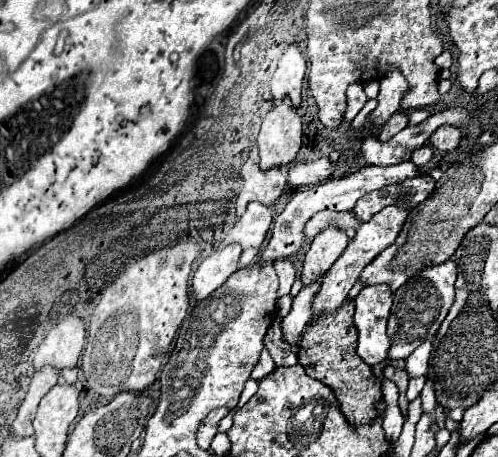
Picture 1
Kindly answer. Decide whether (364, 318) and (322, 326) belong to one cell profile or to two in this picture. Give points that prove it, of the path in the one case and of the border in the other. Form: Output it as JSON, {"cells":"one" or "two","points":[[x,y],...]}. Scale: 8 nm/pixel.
{"cells":"two","points":[[355,300],[353,325],[358,333],[356,352],[372,368]]}

